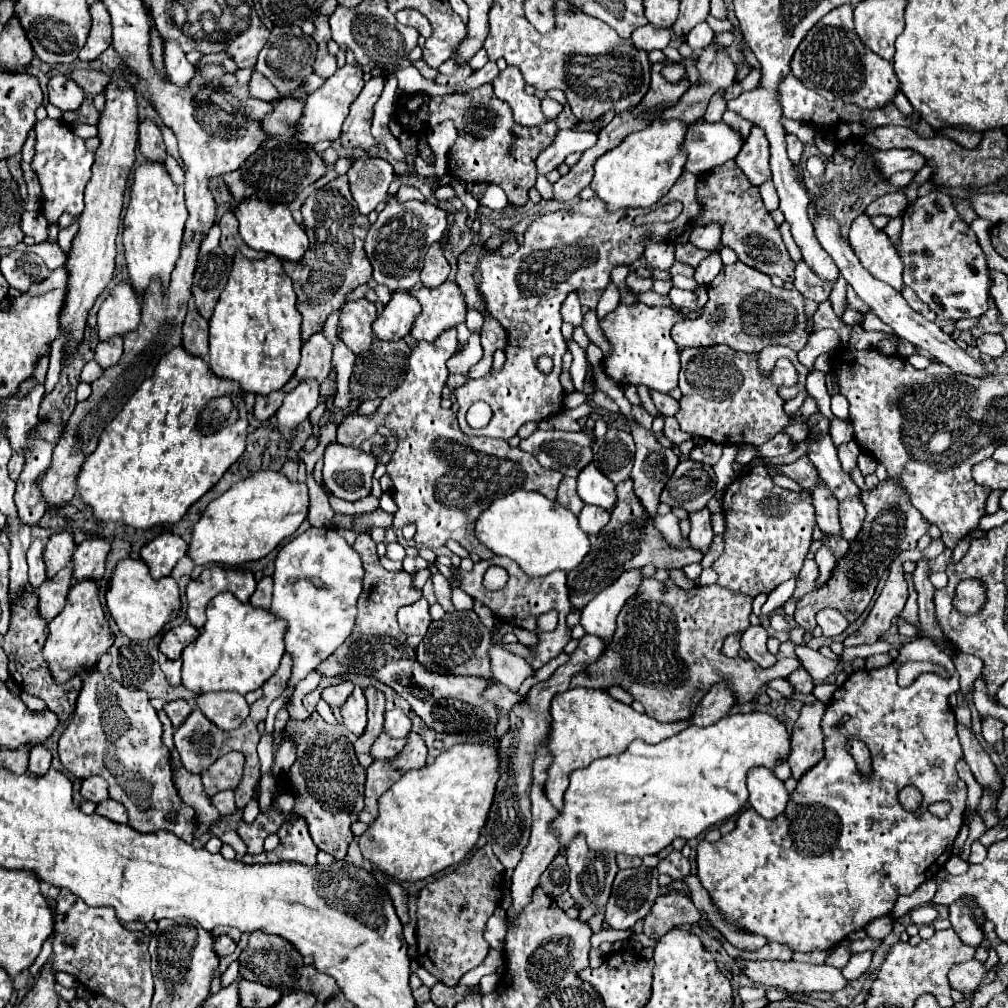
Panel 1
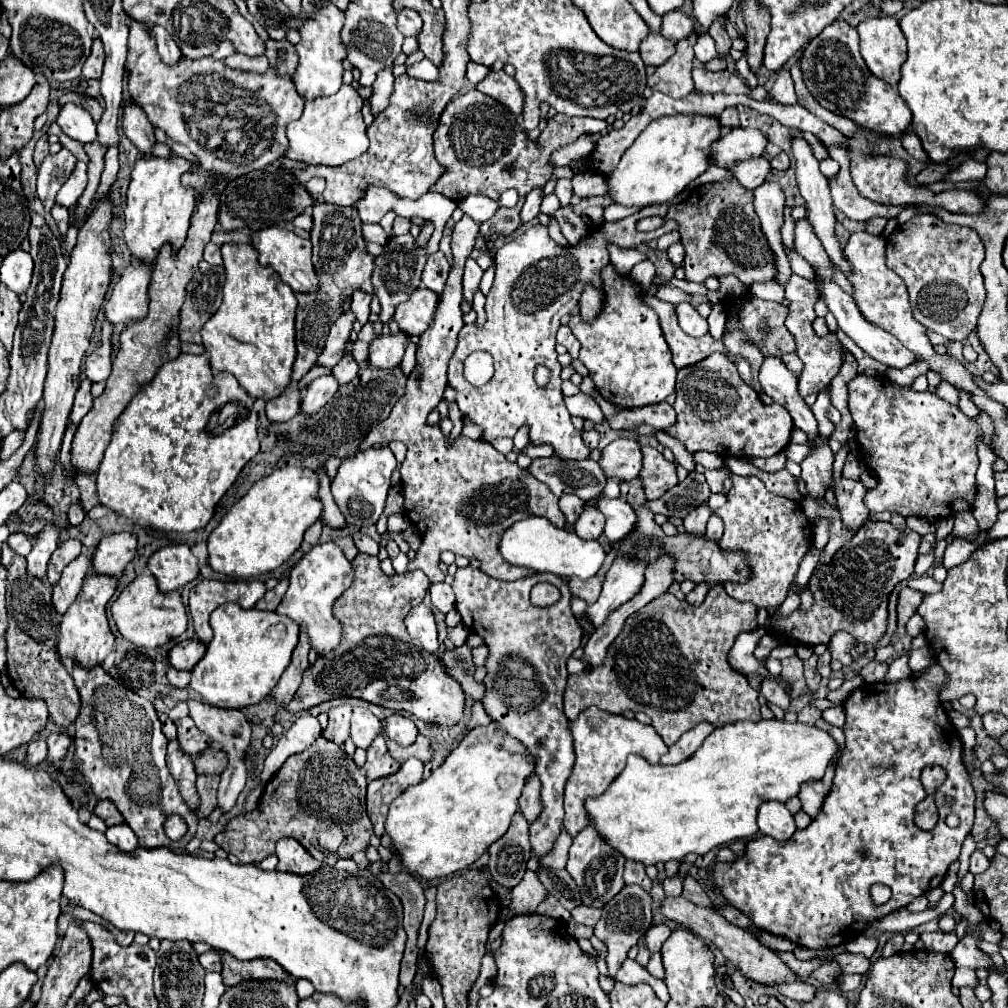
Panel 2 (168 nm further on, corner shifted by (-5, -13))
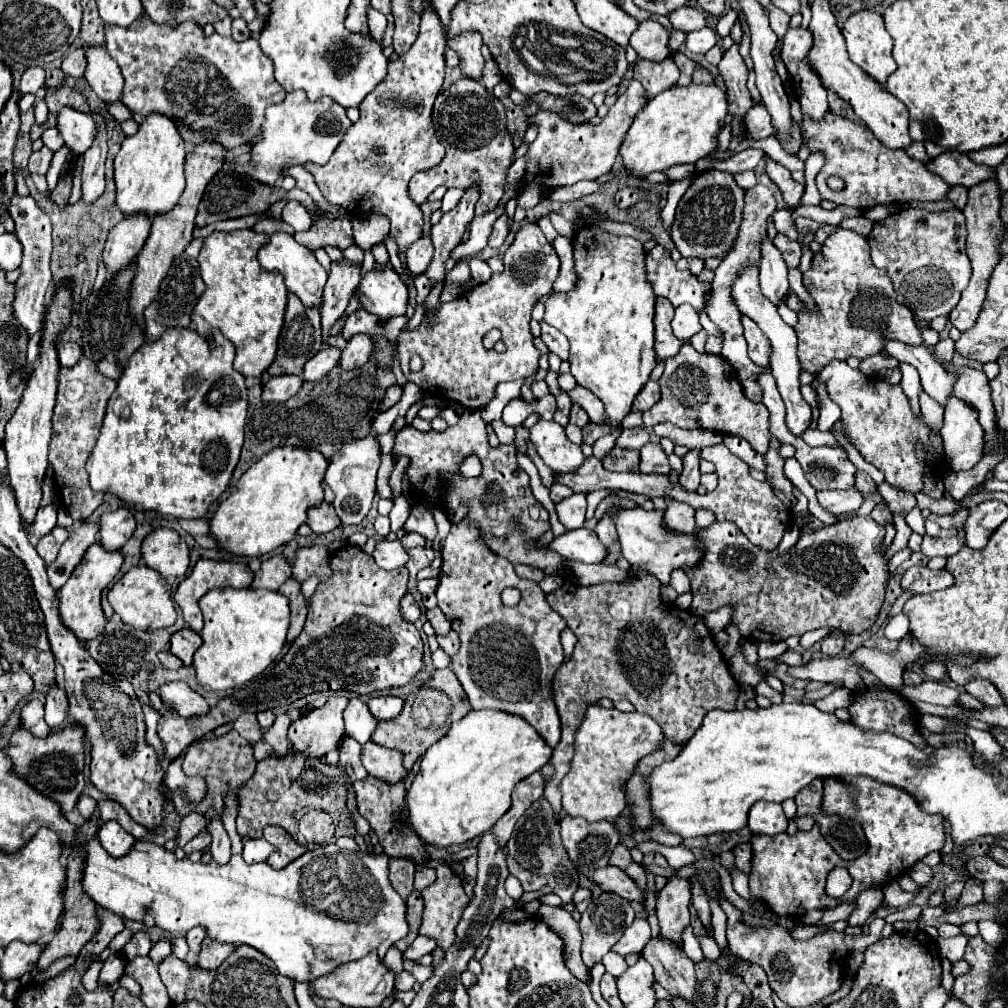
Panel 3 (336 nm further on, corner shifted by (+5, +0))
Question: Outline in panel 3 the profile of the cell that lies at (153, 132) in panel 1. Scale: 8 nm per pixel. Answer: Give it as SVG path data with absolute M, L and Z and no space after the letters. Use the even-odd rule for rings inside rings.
M85 48L87 54L87 70L85 78L95 90L95 94L105 102L105 104L115 104L121 102L121 90L125 86L125 80L121 76L119 66L115 60L107 54L105 48Z

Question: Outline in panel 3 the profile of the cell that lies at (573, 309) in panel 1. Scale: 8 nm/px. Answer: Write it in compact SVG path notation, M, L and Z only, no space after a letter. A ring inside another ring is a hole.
M541 320L541 338L547 344L549 352L557 354L561 360L567 360L567 356L569 356L569 342L563 336L563 332L553 330L553 326L549 326L547 322Z

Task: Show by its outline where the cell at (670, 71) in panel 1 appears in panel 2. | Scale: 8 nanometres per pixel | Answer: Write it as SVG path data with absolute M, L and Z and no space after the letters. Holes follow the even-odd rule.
M691 35L691 39L679 41L675 55L659 65L653 75L647 77L647 87L653 91L661 91L673 99L681 99L687 93L693 91L693 79L691 79L691 61L693 61L693 45L697 37Z

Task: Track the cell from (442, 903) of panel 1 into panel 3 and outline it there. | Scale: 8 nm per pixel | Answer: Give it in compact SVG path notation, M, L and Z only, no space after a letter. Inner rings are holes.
M437 866L437 880L421 894L425 910L419 934L433 938L439 948L449 950L457 938L457 922L465 906L469 906L469 896L461 886L461 878L455 876L449 866Z

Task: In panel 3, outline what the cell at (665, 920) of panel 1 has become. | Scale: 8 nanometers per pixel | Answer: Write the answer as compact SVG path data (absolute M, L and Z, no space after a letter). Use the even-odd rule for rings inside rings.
M635 918L635 922L623 932L623 936L613 946L613 950L621 956L627 956L631 952L641 952L649 942L649 936L651 936L649 922L645 918Z

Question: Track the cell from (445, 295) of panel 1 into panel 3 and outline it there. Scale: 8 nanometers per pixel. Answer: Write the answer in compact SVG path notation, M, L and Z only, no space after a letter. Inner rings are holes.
M371 270L357 286L357 292L361 294L363 308L379 316L379 320L403 316L407 312L409 288L395 270Z

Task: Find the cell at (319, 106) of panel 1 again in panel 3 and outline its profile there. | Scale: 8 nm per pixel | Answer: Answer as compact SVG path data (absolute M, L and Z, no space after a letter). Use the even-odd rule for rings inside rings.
M295 90L287 94L281 104L267 108L263 122L263 140L253 144L251 148L253 170L249 170L247 174L263 184L273 186L281 170L287 166L305 162L325 164L333 156L333 150L337 150L337 146L341 144L341 138L345 136L345 130L349 130L351 124L353 122L347 118L345 108L333 102L333 98L309 102L303 90Z

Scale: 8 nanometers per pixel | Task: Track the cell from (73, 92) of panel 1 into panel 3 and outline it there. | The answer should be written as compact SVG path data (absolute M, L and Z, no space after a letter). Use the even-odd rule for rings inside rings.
M65 106L65 110L59 110L57 128L59 128L65 144L75 154L83 154L93 144L95 122L93 122L93 118L89 114L69 110L69 106Z

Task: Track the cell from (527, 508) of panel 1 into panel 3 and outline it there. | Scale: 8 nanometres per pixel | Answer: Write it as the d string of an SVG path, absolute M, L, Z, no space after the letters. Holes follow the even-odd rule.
M587 528L567 530L565 534L553 538L549 548L561 554L565 560L579 560L583 564L599 564L607 554L597 534Z

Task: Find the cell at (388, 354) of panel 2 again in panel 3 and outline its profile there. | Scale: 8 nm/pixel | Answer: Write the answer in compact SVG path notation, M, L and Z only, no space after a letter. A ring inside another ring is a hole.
M357 334L353 340L347 342L347 348L341 354L341 368L351 370L351 368L363 366L365 362L369 362L373 350L375 350L375 346L373 346L371 336Z

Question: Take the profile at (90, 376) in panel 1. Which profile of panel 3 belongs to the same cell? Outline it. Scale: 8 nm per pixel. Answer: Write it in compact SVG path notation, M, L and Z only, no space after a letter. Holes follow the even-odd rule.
M81 358L71 368L61 368L57 406L53 412L53 436L49 444L49 462L55 468L55 486L61 496L61 504L67 508L75 522L83 522L93 514L93 510L103 502L104 493L95 494L89 488L85 462L91 456L91 450L99 438L101 422L105 416L105 406L113 394L117 382L105 378L97 372L97 364L89 358Z

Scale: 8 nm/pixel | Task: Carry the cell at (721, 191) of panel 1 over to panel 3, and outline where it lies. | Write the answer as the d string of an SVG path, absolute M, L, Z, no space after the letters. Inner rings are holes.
M721 170L695 172L691 186L687 188L677 206L675 224L671 228L675 248L685 258L703 258L703 260L725 258L739 236L743 206L745 206L745 190L737 186L731 174L725 174Z

